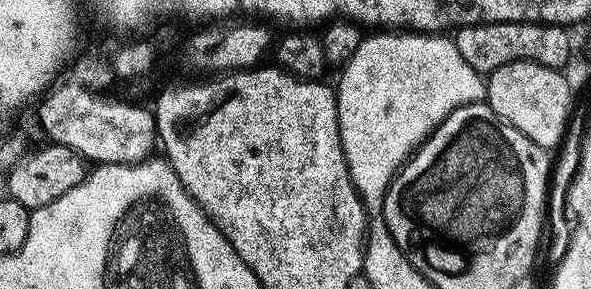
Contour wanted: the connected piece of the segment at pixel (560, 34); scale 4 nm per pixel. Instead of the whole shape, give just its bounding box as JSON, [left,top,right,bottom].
[453,22,570,76]

